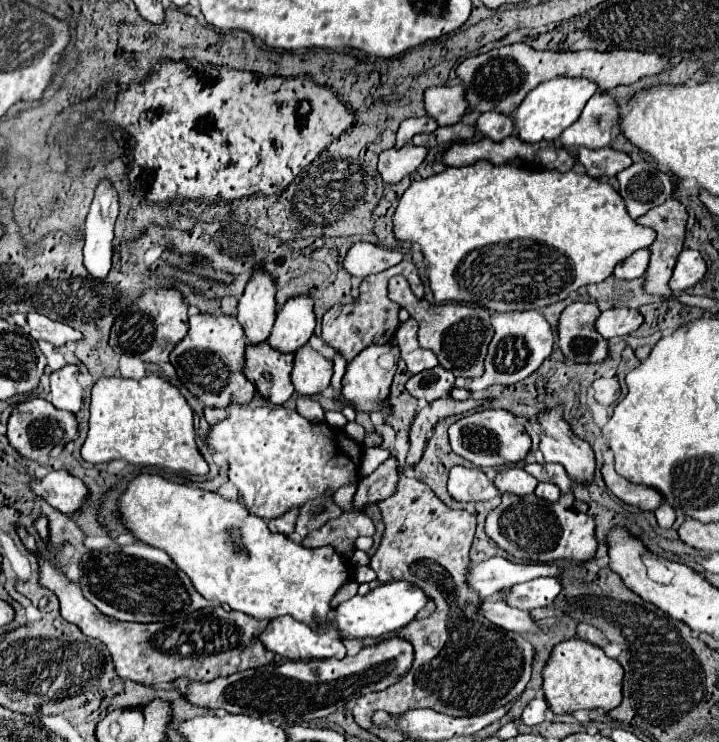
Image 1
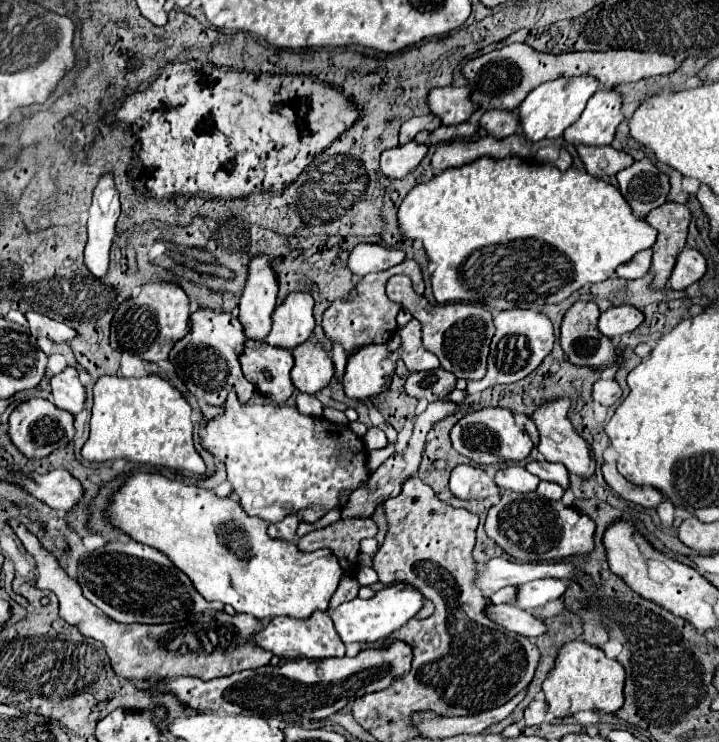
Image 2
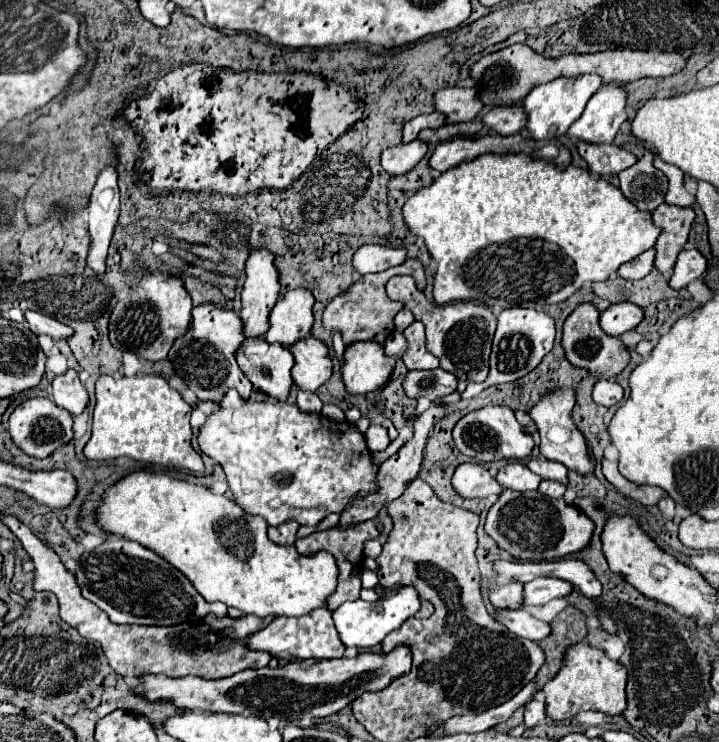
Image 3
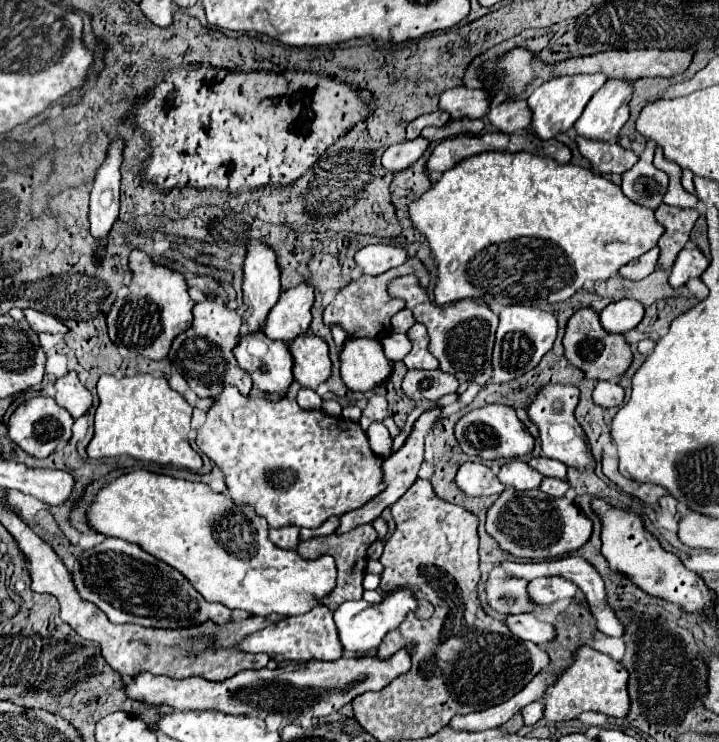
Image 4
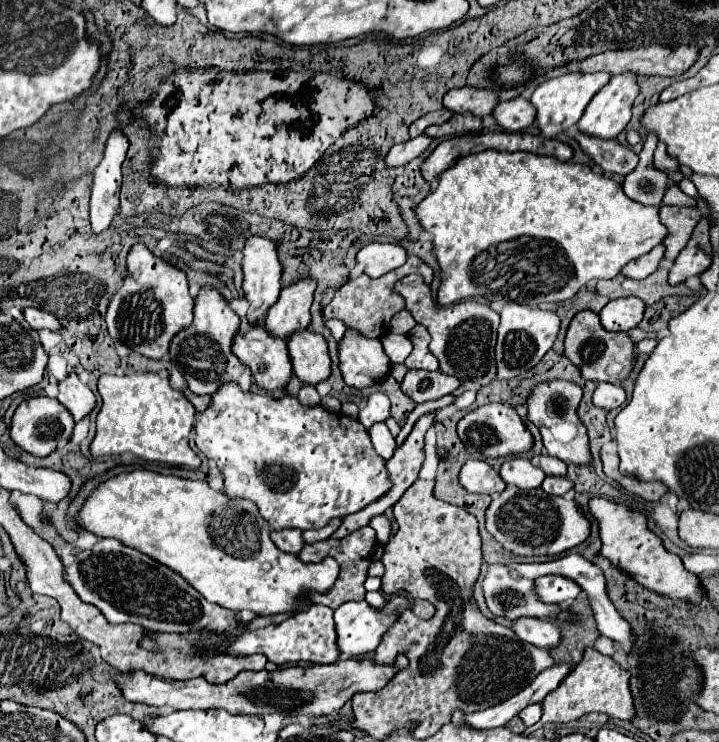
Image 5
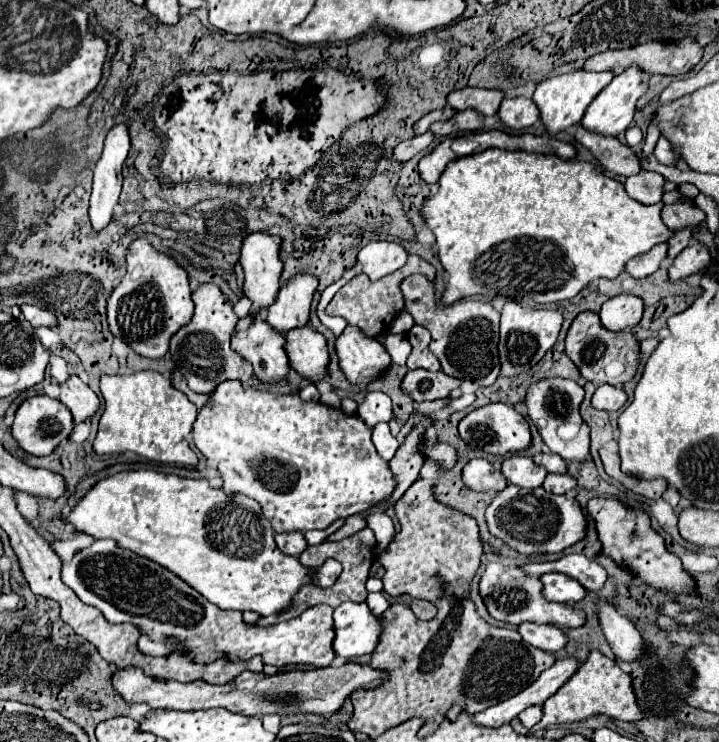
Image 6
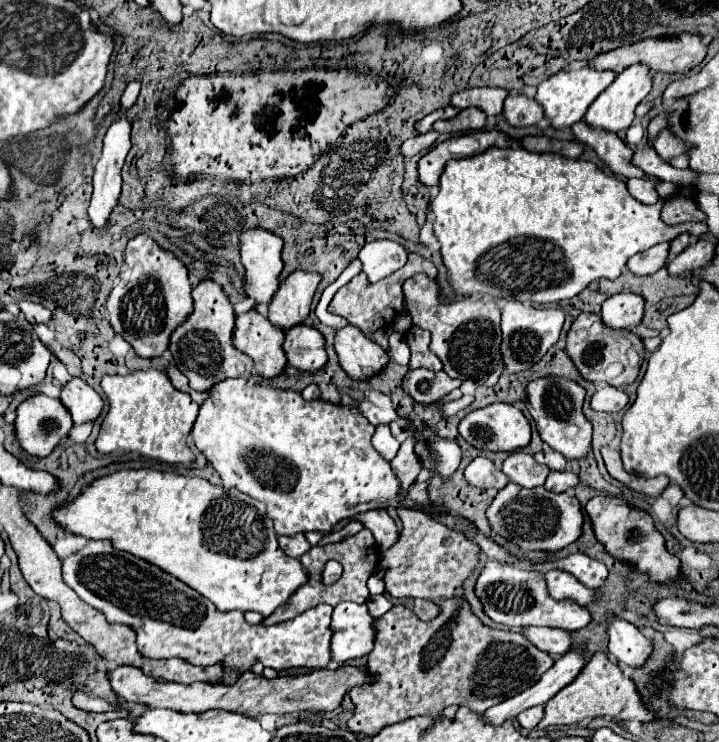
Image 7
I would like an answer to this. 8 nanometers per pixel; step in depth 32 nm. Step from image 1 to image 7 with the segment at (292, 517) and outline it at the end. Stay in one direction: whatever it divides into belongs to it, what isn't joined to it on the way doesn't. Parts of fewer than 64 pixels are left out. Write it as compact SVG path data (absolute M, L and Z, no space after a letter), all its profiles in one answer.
M296 534L296 536L280 536L280 548L292 556L292 558L300 558L304 552L308 552L310 542L306 540L304 534Z

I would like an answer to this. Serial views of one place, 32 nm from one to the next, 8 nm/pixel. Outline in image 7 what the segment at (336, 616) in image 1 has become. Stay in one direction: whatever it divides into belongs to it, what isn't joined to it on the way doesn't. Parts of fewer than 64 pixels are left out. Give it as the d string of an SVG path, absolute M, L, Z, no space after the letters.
M342 602L334 608L332 612L332 642L330 642L330 652L332 652L332 662L346 664L348 660L362 658L366 656L372 646L374 646L374 636L376 630L372 626L374 618L368 614L366 604L356 604L356 602Z

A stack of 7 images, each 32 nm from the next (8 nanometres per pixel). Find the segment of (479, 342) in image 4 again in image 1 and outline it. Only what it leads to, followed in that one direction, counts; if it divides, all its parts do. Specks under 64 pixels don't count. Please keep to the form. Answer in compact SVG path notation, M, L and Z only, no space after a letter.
M394 276L388 282L388 298L410 312L414 320L420 324L420 346L432 350L440 366L450 370L454 376L462 378L478 378L484 374L484 356L488 344L494 336L494 328L490 324L490 312L484 308L472 308L464 304L430 304L424 298L416 298L410 290L410 284L404 276Z

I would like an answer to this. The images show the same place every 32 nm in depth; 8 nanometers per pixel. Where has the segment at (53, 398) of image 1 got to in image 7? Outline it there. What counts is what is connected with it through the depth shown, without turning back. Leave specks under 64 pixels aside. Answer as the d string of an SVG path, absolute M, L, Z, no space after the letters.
M72 378L62 388L60 400L70 412L76 426L94 422L102 414L102 408L104 408L102 396L92 386L88 386L82 378Z

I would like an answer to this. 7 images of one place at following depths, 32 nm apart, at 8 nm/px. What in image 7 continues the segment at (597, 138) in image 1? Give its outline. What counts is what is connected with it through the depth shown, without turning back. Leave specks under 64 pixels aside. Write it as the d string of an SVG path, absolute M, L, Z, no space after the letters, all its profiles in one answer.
M632 64L628 66L622 74L616 76L616 80L594 100L594 104L588 108L584 122L588 122L594 128L604 128L610 132L620 132L630 128L632 120L634 120L634 110L636 106L648 96L648 92L652 90L652 76L654 72L646 66L646 64Z

